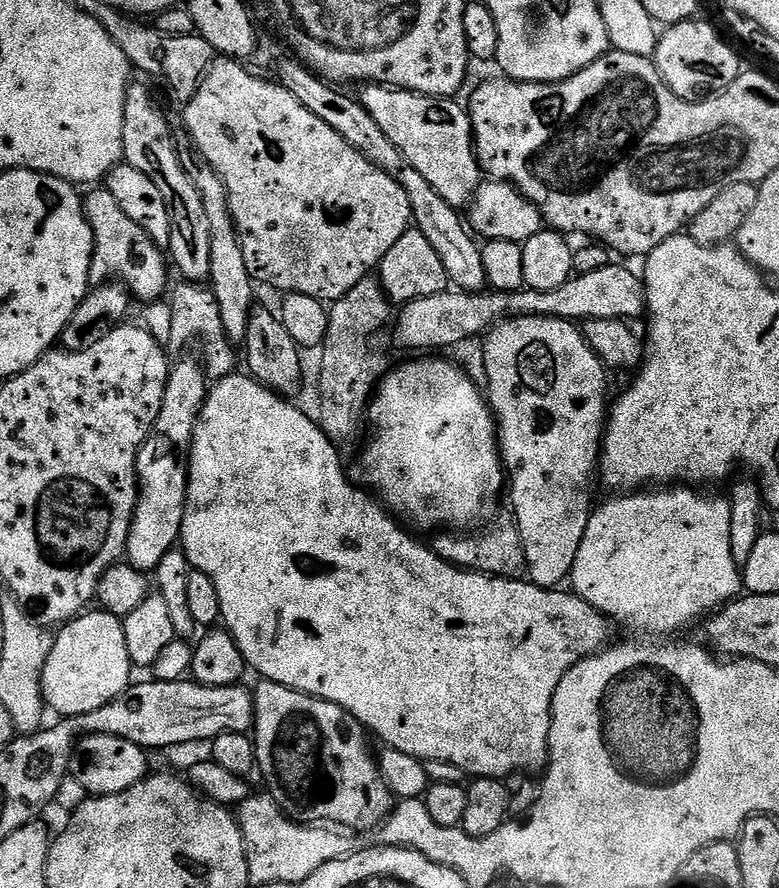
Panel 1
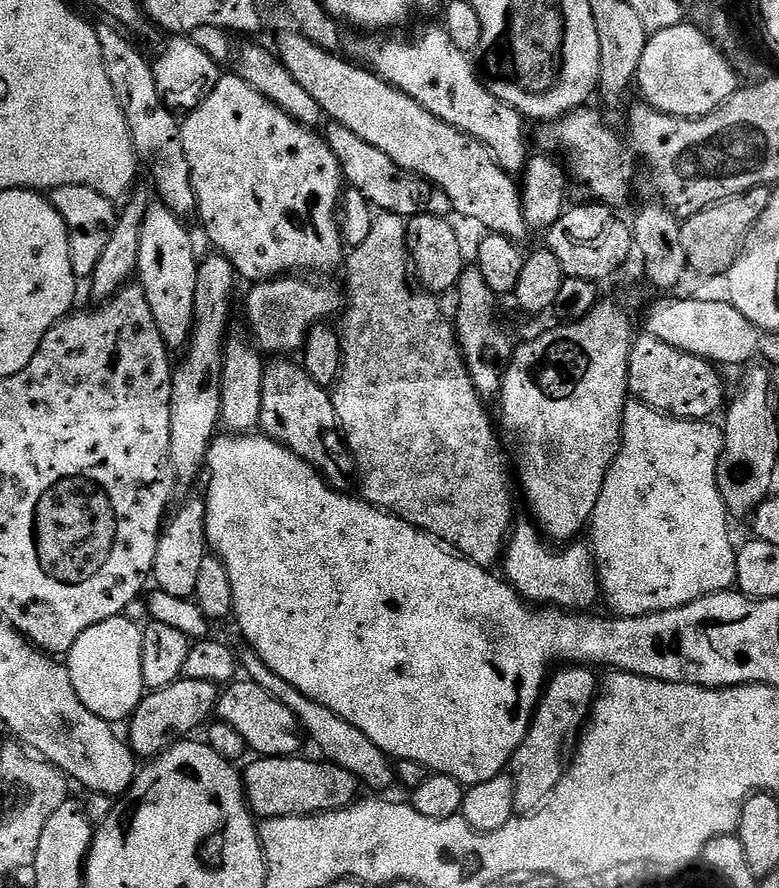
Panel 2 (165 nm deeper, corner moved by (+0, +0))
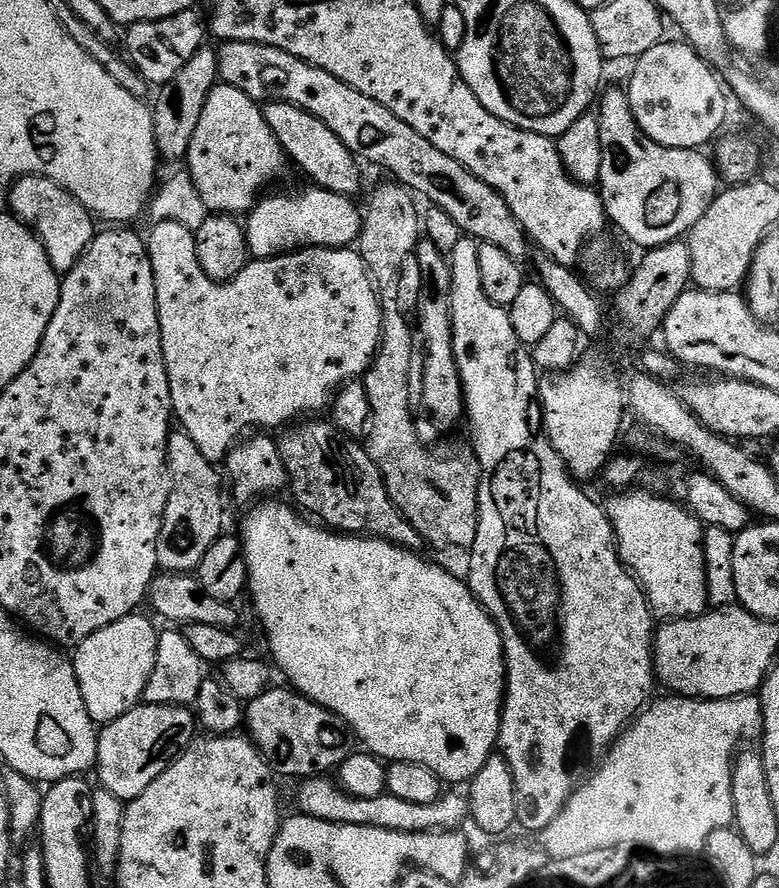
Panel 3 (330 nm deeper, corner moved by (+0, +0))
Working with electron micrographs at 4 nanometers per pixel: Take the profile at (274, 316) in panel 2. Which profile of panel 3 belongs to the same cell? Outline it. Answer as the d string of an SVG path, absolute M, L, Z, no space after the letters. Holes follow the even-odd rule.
M156 220L153 223L152 233L147 233L146 243L148 245L148 257L152 263L154 270L154 290L156 291L156 301L158 302L158 322L160 323L160 333L162 334L162 354L166 362L166 370L170 378L170 398L172 399L172 411L175 419L178 421L179 427L186 434L190 434L190 438L194 438L194 446L198 446L198 450L202 450L202 458L213 462L220 462L227 457L228 453L236 447L238 441L249 430L272 430L268 428L280 428L291 425L293 422L299 421L305 414L320 414L320 412L329 407L333 403L334 393L343 388L345 384L355 381L357 378L363 377L364 373L372 366L373 360L376 358L377 352L380 351L380 337L384 335L384 312L380 308L380 298L378 295L377 285L374 283L368 267L364 265L364 260L360 256L359 251L355 247L346 248L301 248L298 252L289 252L282 256L272 256L268 260L253 259L242 270L242 274L238 274L233 280L221 282L212 280L206 274L206 270L202 270L202 262L198 262L198 250L196 249L196 234L193 229L187 228L182 222L174 222L173 220Z

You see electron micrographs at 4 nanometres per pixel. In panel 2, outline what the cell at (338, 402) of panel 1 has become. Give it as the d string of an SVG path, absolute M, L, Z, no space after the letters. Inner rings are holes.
M377 211L372 218L372 225L370 226L370 238L366 238L366 242L362 242L357 248L351 249L346 256L346 268L348 264L348 300L346 296L346 307L344 312L344 325L339 325L338 331L340 333L340 345L342 346L342 354L344 355L344 364L340 368L340 379L336 381L334 387L331 389L330 395L334 402L334 410L336 411L336 417L340 423L340 431L344 433L344 440L348 444L349 450L352 451L352 461L356 463L356 470L358 473L358 484L364 487L362 492L363 499L368 503L373 504L376 508L383 508L392 513L393 516L402 518L406 522L410 522L416 528L419 528L421 532L427 532L429 536L435 538L437 541L443 542L449 549L455 550L459 555L463 556L465 560L469 560L472 564L477 564L480 568L491 569L492 564L499 565L501 563L505 547L508 543L508 537L514 527L514 519L512 520L512 492L508 489L508 476L504 473L504 452L500 449L501 437L498 435L497 425L488 417L488 408L486 405L485 397L480 395L480 392L474 386L474 382L470 378L468 373L468 365L464 362L464 354L460 350L458 343L458 337L454 331L454 324L451 319L448 320L444 317L444 312L440 309L440 304L433 293L425 290L423 287L414 285L413 277L410 275L410 257L408 254L408 225L405 217L396 216L394 213L386 213Z

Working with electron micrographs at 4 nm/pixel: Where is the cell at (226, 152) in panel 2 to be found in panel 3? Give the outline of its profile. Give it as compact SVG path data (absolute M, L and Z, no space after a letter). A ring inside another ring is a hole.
M217 83L206 98L202 119L198 130L194 130L186 157L186 171L209 213L251 213L265 191L263 188L279 178L284 164L284 151L266 122L263 107L242 94L242 90Z

